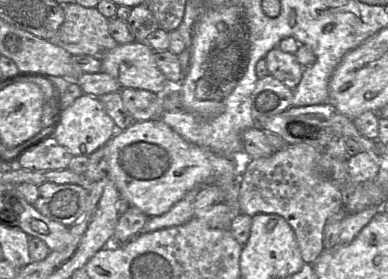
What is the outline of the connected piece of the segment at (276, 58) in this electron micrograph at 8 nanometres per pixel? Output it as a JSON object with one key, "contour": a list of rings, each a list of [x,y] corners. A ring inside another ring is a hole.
{"contour":[[[277,47],[264,57],[269,74],[290,89],[294,89],[301,80],[304,67],[299,64],[294,54],[282,52]]]}

